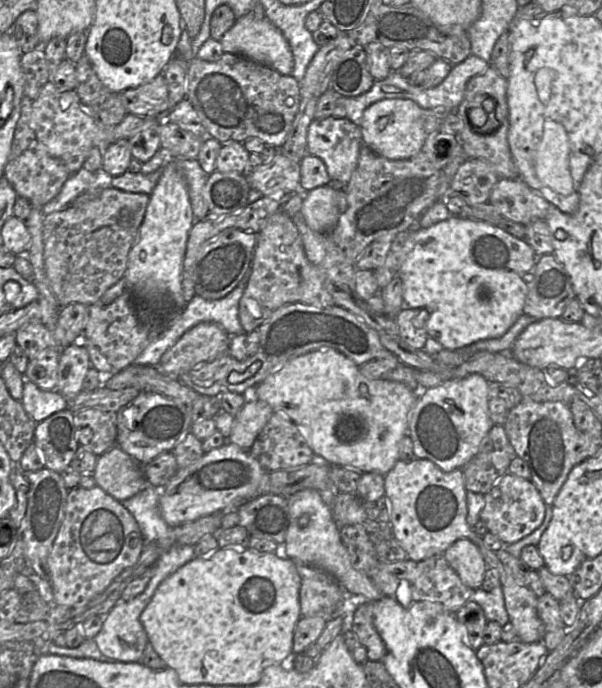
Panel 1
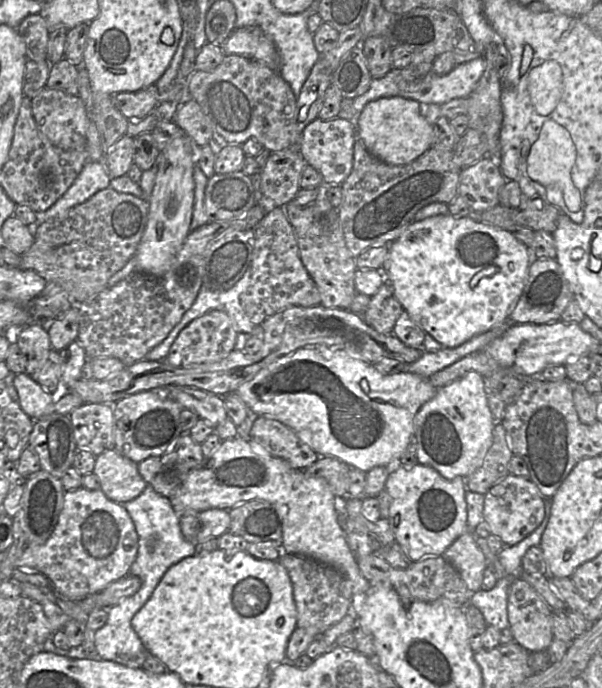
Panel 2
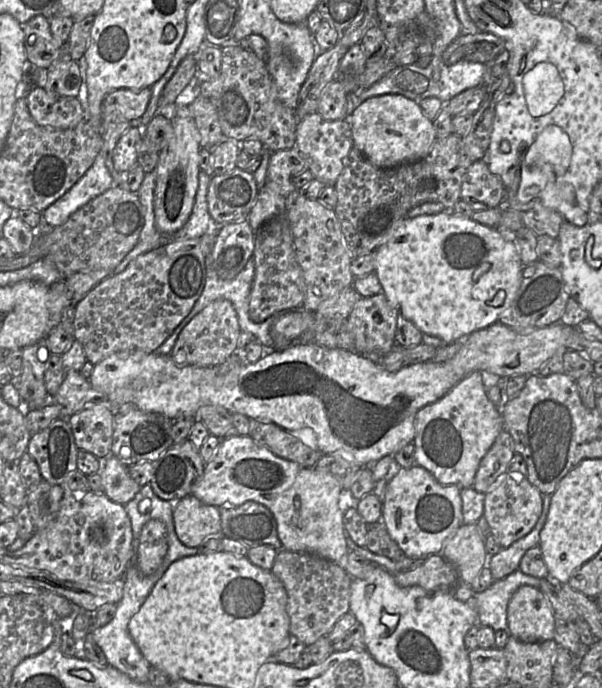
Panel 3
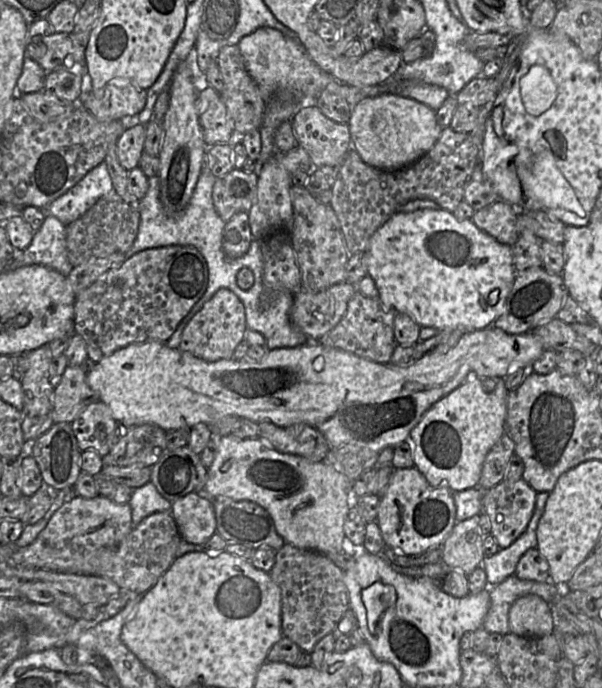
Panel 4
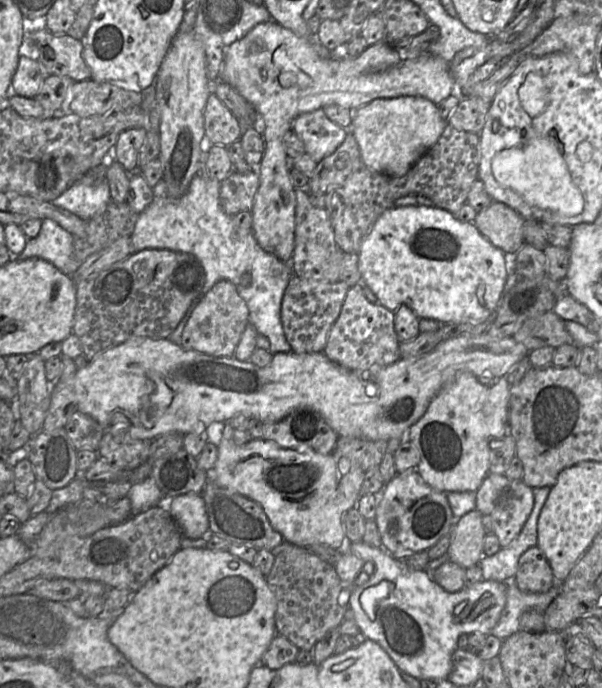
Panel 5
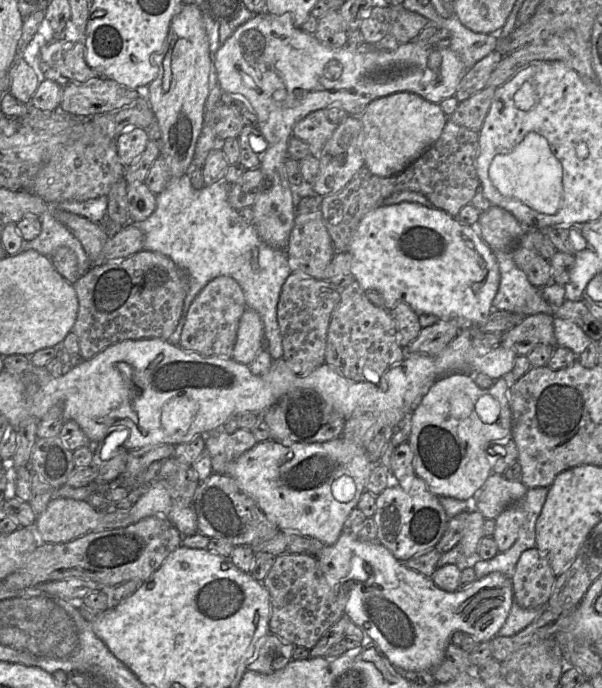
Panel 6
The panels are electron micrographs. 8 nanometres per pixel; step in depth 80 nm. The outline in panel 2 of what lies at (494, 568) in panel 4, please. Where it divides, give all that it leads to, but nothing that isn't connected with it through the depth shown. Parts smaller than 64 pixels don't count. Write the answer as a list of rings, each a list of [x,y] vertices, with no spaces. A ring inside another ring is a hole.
[[[551,499],[545,501],[545,516],[542,523],[526,538],[513,546],[504,546],[497,554],[498,560],[507,576],[515,576],[522,571],[522,558],[532,546],[539,546],[541,536],[548,524],[551,514]]]

